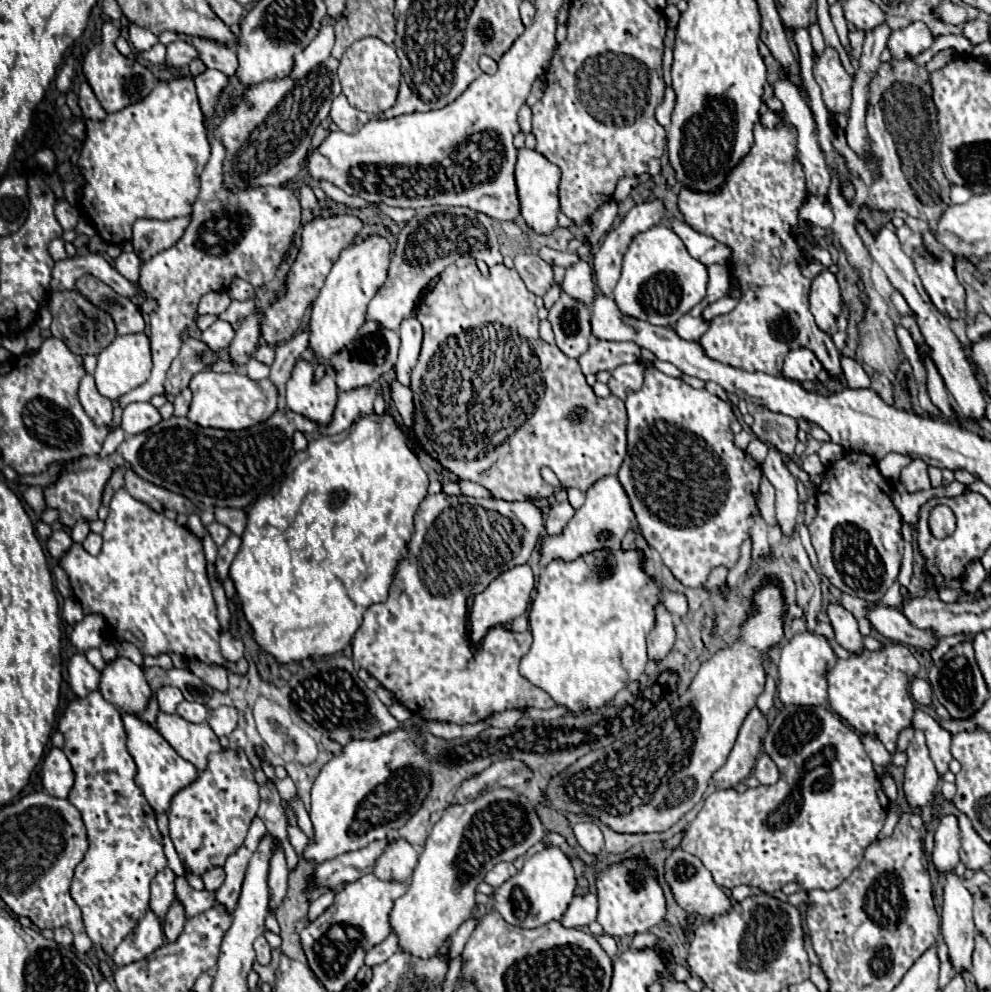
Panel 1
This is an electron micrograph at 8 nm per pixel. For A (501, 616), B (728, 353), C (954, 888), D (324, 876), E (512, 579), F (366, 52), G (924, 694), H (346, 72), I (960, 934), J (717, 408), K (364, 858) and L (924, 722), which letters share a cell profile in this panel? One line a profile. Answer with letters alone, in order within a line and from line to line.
A E
B
C I
D K
F H
G
J
L

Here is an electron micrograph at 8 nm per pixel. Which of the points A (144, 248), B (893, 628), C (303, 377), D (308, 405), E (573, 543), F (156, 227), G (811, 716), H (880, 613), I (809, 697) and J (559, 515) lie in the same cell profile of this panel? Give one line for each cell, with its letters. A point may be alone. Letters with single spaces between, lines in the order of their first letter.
A F
B H
C D
E
G
I
J

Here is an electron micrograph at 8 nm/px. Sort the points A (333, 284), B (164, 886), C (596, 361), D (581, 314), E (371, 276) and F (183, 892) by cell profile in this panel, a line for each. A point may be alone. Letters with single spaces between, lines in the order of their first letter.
A E
B
C
D
F

